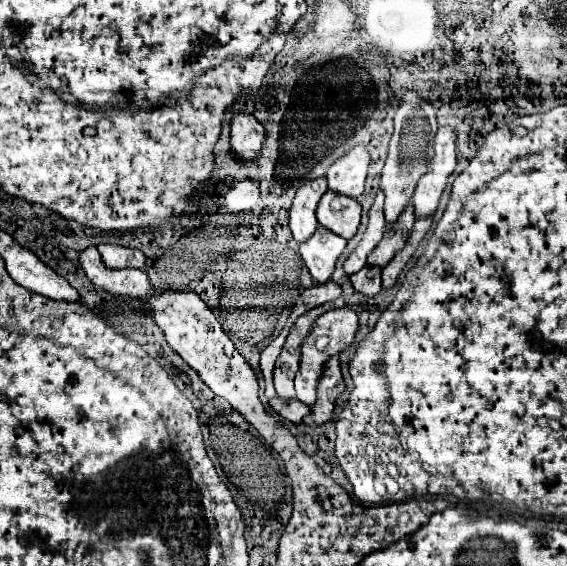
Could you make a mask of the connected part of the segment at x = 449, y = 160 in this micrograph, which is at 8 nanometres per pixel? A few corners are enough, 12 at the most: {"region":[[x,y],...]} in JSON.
{"region":[[439,127],[427,173],[413,199],[415,217],[435,213],[457,163],[453,127]]}

